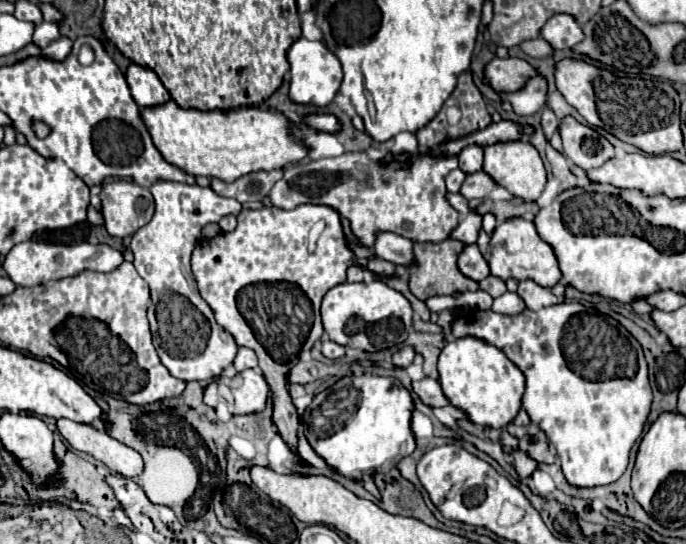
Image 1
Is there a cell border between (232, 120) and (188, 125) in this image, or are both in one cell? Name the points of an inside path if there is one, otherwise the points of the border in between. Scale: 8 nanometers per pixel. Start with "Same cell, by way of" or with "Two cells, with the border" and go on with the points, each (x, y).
Same cell, by way of (209, 136)

